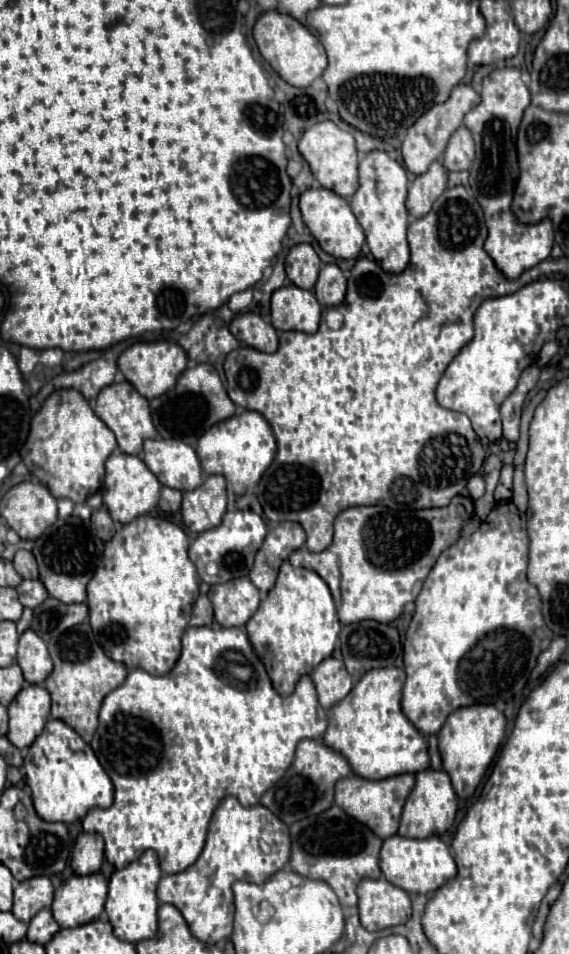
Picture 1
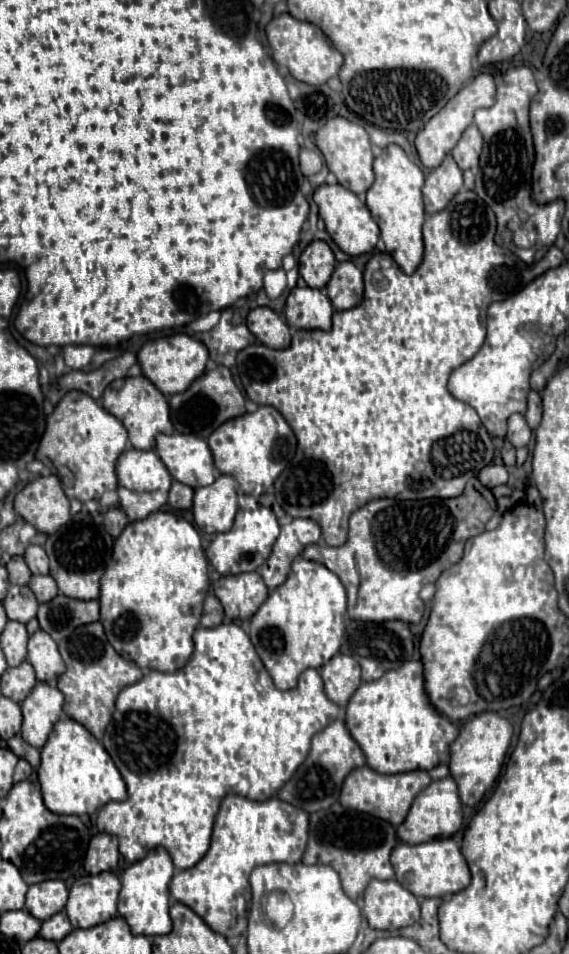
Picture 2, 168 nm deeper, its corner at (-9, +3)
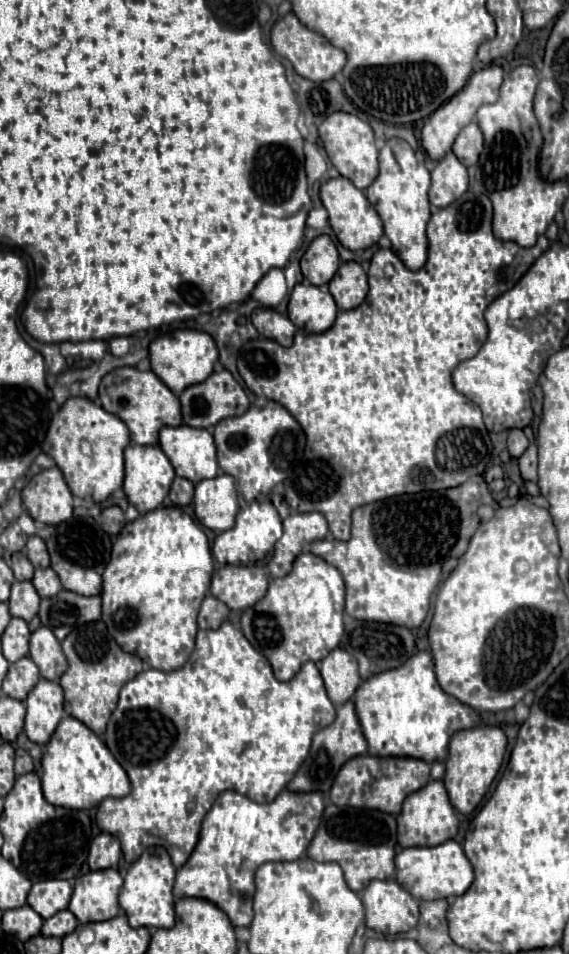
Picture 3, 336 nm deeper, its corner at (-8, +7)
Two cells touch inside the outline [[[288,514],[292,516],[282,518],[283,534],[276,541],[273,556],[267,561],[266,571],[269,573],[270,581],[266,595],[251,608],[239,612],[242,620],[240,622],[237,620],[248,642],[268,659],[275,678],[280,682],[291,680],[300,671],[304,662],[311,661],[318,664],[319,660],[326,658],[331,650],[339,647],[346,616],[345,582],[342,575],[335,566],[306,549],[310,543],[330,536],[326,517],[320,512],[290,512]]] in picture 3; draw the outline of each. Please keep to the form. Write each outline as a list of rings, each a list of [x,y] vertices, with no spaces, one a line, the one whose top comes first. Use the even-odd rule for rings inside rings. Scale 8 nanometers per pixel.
[[[305,512],[305,513],[288,513],[288,518],[284,516],[283,521],[283,534],[281,538],[276,541],[273,556],[267,561],[266,571],[269,573],[270,579],[282,578],[287,576],[293,567],[294,559],[306,550],[310,543],[328,538],[330,536],[328,521],[326,517],[320,512]]]
[[[306,549],[294,559],[292,571],[282,578],[270,579],[264,598],[251,608],[239,612],[239,616],[242,616],[242,620],[240,622],[237,620],[237,624],[248,642],[268,659],[275,678],[280,682],[286,682],[300,671],[304,662],[318,664],[331,650],[339,647],[346,616],[345,582],[335,566]]]

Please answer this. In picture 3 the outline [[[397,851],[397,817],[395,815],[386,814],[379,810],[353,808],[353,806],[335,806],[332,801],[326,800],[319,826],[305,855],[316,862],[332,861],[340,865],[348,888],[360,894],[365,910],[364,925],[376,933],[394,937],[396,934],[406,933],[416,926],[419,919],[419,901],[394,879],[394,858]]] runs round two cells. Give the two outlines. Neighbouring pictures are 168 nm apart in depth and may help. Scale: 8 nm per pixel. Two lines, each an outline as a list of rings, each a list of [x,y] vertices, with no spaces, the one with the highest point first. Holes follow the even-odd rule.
[[[326,800],[323,814],[305,855],[316,862],[336,862],[343,870],[344,881],[353,892],[364,891],[371,880],[395,877],[397,817],[379,810],[335,806]]]
[[[394,878],[371,880],[360,897],[365,910],[364,925],[376,933],[394,937],[418,923],[419,901]]]

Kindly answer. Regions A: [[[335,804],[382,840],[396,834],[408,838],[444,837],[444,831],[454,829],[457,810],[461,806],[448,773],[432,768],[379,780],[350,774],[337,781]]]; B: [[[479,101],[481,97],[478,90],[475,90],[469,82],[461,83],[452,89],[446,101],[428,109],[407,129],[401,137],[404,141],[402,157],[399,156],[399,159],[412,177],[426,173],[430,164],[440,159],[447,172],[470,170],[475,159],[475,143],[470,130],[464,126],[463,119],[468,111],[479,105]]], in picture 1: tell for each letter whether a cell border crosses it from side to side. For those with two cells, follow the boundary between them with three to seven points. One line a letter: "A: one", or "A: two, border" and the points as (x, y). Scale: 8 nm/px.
A: two, border (415, 774), (413, 787), (403, 802), (398, 821), (398, 833)
B: two, border (462, 123), (447, 140), (441, 159)

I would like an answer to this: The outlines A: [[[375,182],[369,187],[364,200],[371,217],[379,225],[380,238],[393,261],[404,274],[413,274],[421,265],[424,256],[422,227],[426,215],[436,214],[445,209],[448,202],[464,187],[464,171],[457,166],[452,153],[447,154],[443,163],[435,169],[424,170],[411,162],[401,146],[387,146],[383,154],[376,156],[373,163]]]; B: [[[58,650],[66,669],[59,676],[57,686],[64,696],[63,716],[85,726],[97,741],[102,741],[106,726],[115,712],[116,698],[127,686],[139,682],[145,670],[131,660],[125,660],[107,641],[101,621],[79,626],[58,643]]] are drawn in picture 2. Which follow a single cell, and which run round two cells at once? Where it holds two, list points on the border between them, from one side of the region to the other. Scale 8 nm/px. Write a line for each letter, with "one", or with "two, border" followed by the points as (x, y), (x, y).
A: two, border (427, 172), (421, 189), (423, 208), (426, 214)
B: one

